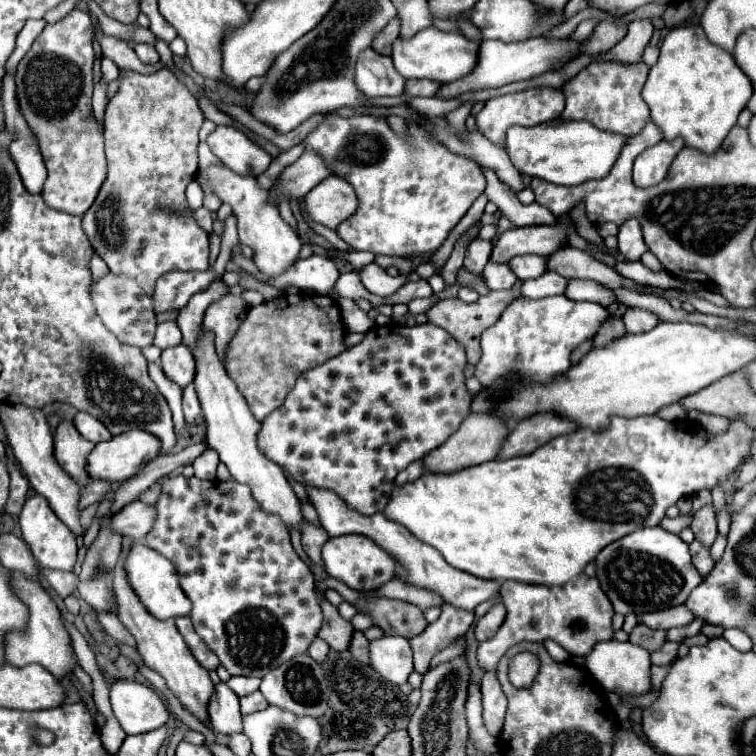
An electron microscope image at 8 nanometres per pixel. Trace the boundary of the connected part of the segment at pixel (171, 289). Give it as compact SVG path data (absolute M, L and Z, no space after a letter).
M234 215L228 217L224 223L226 223L226 229L222 235L224 243L222 243L220 255L212 267L208 267L206 271L186 271L186 273L184 271L170 271L156 281L156 287L152 293L152 303L154 303L156 315L170 311L170 309L180 311L182 307L186 307L188 299L194 293L208 289L214 279L222 277L224 267L230 261L230 251L238 243Z

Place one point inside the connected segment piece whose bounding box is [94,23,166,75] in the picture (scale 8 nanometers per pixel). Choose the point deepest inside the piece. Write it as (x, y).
(119, 51)

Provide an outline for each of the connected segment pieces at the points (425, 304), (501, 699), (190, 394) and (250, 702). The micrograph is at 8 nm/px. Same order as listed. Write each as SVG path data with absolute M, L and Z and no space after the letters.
M432 295L432 297L428 297L428 299L414 299L414 301L410 301L410 303L408 303L408 307L410 307L408 325L412 325L412 323L414 323L414 317L420 315L420 313L426 313L436 301L438 301L436 295Z
M486 671L482 677L482 695L484 695L484 723L492 735L498 735L504 723L506 713L506 695L498 683L496 671Z
M188 385L184 387L184 417L186 417L186 423L188 427L194 425L194 421L202 415L202 409L200 409L200 403L198 403L198 395L194 391L194 385Z
M254 691L246 697L240 697L240 707L242 707L242 713L254 713L254 711L262 711L264 707L268 705L268 701L264 699L264 695L260 691Z

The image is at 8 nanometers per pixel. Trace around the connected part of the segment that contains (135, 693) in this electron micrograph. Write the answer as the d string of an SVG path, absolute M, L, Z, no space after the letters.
M118 679L110 683L110 703L126 735L154 731L170 719L158 693L136 681Z

